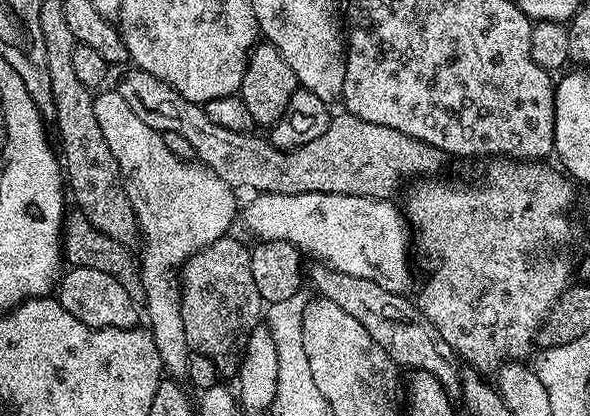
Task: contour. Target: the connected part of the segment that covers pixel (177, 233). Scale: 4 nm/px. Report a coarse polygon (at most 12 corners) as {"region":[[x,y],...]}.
{"region":[[117,90],[94,96],[140,240],[144,316],[171,377],[190,343],[176,273],[240,204]]}

